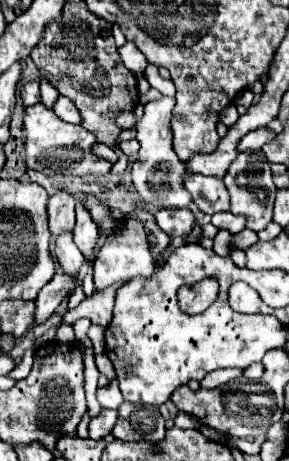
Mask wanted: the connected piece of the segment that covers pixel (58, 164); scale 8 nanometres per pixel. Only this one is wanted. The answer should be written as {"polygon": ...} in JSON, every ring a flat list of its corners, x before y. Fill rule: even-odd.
{"polygon":[[41,103,25,107,23,131,25,131,25,165,29,169,41,171,45,175,53,175,53,173,87,175,87,173,111,171,111,165,107,165,107,161,101,161,91,153,91,147,97,141,95,135,91,135,81,125,71,125,61,121,51,109,47,109]]}

